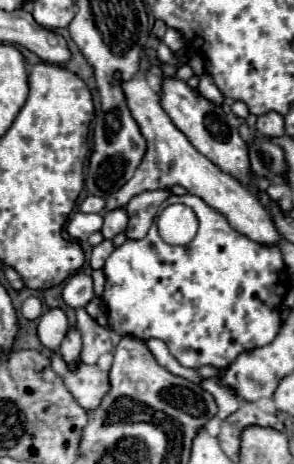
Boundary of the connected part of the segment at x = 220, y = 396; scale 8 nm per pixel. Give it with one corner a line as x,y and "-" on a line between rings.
201,377
199,385
201,385
207,393
211,393
211,395
215,397
215,401
217,401
217,405
219,405
219,413
217,413
217,421
219,421
219,423
225,421
231,413
235,413
235,411
239,409
241,399
239,399
233,391
223,391
223,387
219,387
219,385
217,385
213,379
209,379
209,377

